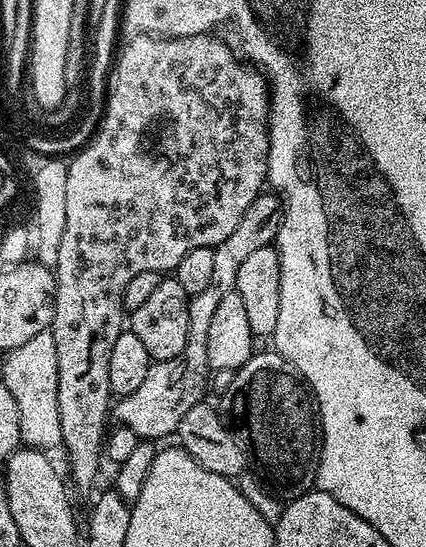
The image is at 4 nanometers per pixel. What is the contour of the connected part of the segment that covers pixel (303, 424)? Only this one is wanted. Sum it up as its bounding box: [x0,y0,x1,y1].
[226,351,321,502]

